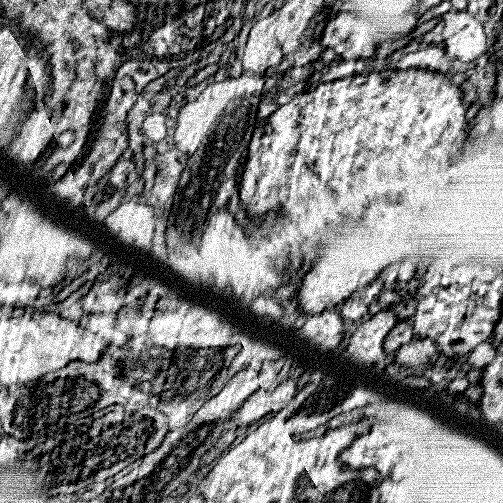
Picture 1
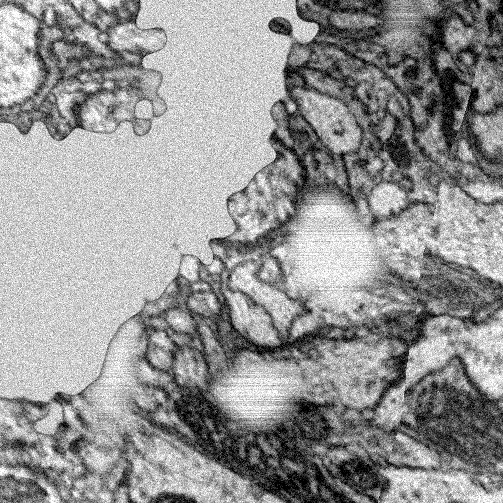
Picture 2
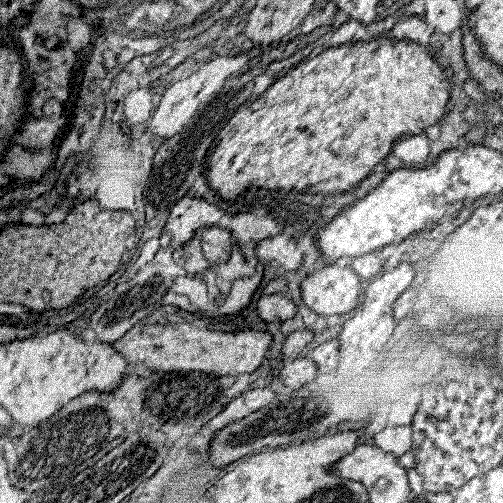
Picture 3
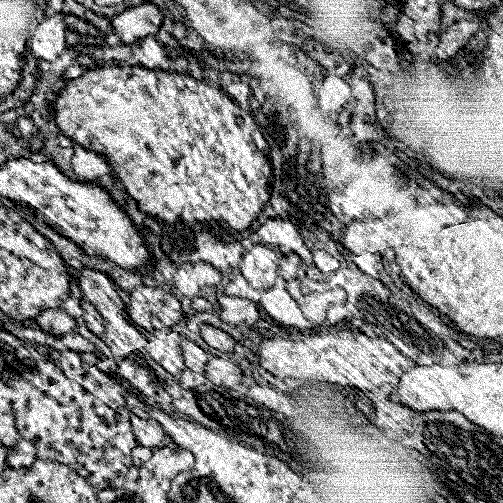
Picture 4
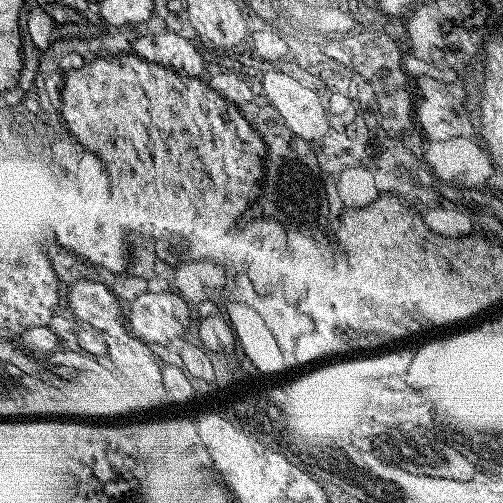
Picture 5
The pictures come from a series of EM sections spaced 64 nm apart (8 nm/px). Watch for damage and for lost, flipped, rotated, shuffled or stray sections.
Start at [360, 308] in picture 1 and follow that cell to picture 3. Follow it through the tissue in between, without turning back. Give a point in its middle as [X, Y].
[365, 266]

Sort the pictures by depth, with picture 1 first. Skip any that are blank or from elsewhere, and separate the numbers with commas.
1, 3, 4, 5, 2

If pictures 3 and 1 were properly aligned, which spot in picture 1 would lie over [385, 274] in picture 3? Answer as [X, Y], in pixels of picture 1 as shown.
[371, 314]

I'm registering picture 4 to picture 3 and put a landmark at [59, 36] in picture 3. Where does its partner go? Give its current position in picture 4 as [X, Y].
[419, 30]

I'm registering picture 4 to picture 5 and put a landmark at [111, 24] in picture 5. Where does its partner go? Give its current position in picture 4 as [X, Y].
[121, 40]

